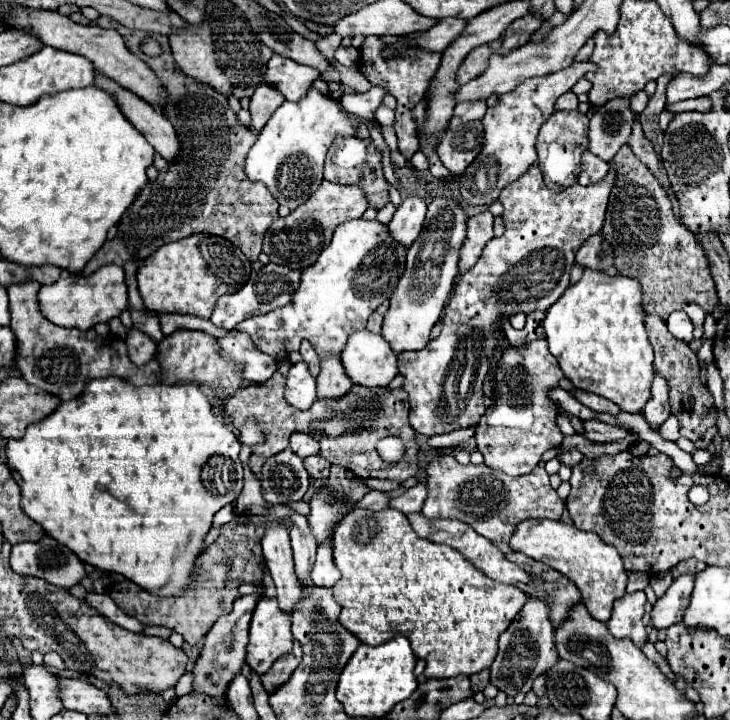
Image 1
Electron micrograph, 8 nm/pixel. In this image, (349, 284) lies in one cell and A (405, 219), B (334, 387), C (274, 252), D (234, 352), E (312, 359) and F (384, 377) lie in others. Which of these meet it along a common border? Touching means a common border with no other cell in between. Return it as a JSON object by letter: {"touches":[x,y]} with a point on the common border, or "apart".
{"A":{"touches":[395,239]},"B":{"touches":[329,356]},"C":{"touches":[329,242]},"D":{"touches":[255,346]},"E":{"touches":[311,346]},"F":{"touches":[349,337]}}

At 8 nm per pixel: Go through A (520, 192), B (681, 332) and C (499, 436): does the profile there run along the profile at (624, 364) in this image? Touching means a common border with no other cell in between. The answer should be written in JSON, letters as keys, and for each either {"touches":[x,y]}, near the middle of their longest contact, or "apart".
{"A":{"touches":[557,299]},"B":"apart","C":{"touches":[554,357]}}

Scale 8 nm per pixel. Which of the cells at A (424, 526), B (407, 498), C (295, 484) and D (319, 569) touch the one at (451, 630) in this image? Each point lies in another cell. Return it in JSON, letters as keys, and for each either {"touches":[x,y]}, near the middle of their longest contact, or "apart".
{"A":{"touches":[458,553]},"B":{"touches":[398,510]},"C":"apart","D":{"touches":[335,565]}}

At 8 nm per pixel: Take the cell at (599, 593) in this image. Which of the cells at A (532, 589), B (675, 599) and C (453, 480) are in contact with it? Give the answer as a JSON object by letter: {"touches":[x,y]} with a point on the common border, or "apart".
{"A":{"touches":[552,568]},"B":"apart","C":{"touches":[530,518]}}

